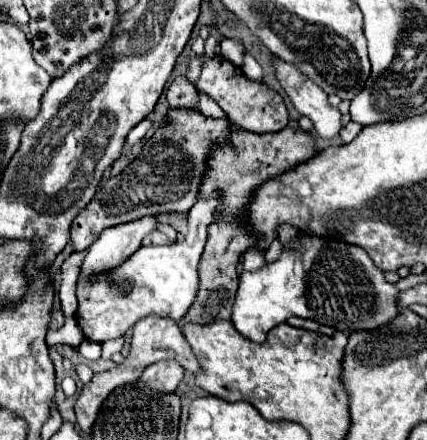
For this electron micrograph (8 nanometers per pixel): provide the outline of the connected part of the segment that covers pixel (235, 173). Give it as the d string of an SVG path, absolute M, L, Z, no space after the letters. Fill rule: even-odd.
M237 129L231 135L233 147L219 145L213 149L209 157L209 169L203 177L201 197L215 193L217 189L223 189L221 193L221 205L217 209L219 217L209 225L209 239L205 245L205 251L201 255L199 263L199 293L181 323L195 323L195 325L209 325L219 319L231 319L231 309L237 293L237 261L239 257L249 249L251 243L257 239L247 231L243 223L243 209L251 199L251 193L257 185L261 185L267 179L273 179L295 165L311 159L315 155L315 141L311 133L305 133L301 129L289 129L277 133L251 133Z

